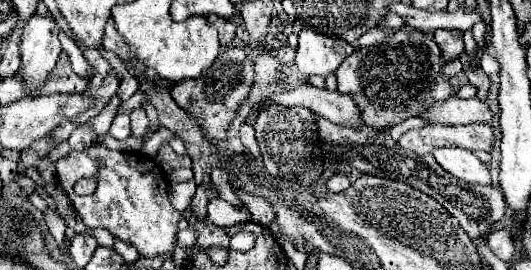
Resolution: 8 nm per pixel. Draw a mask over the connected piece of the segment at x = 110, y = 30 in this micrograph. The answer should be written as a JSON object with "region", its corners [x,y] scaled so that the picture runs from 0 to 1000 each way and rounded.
{"region":[[[211,70],[200,85],[200,130],[196,130],[196,144],[192,144],[192,167],[196,167],[200,189],[218,196],[226,219],[245,219],[245,196],[241,196],[241,181],[237,181],[237,159],[234,159],[234,152],[226,144],[226,130],[218,122]]]}

